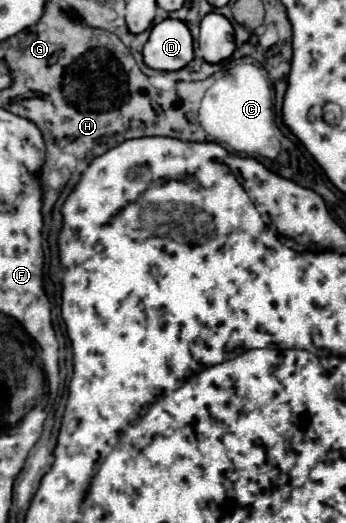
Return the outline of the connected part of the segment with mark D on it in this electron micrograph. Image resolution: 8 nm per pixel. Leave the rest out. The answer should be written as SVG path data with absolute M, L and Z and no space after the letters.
M166 18L160 24L156 24L150 32L150 38L144 46L144 62L154 70L180 70L188 62L192 62L192 34L188 26L180 20Z

